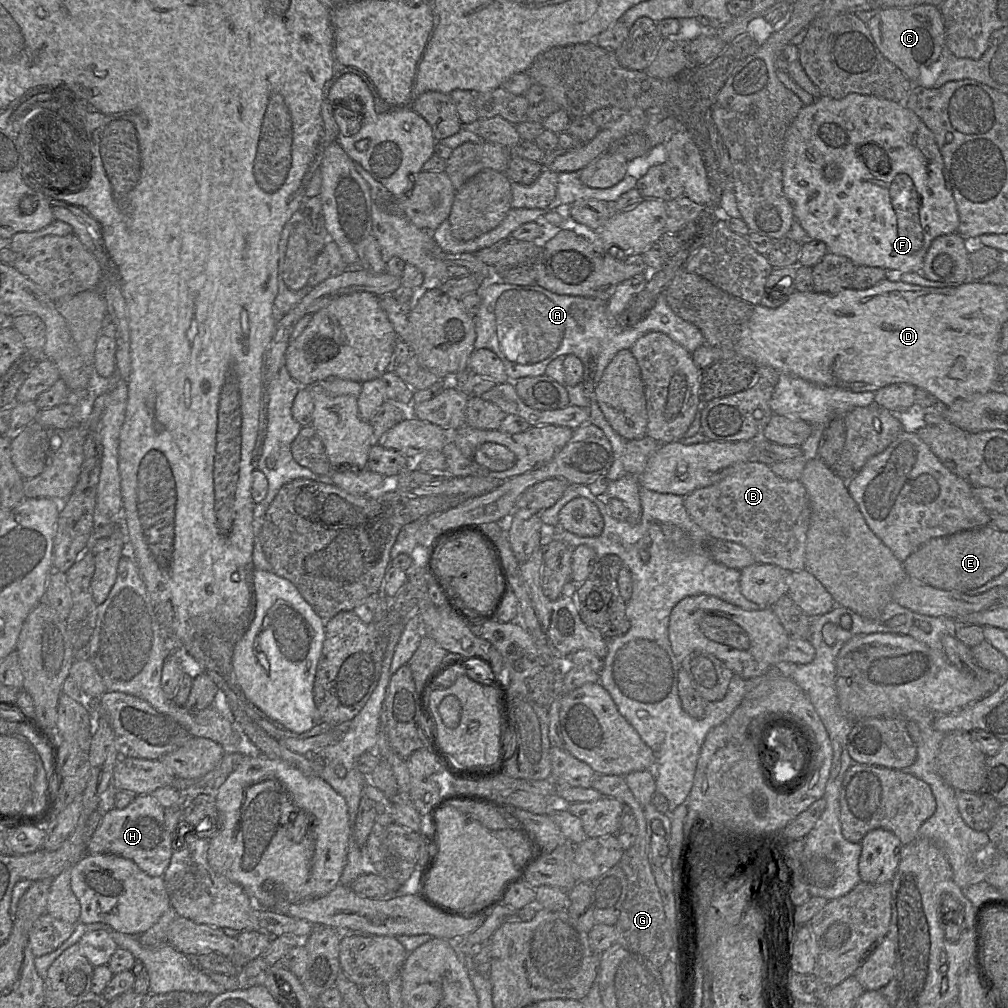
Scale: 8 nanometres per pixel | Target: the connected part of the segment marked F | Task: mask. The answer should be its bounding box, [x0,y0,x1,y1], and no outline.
[783,93,959,275]

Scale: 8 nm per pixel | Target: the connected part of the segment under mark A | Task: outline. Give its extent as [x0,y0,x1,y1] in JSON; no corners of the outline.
[474,279,705,385]

